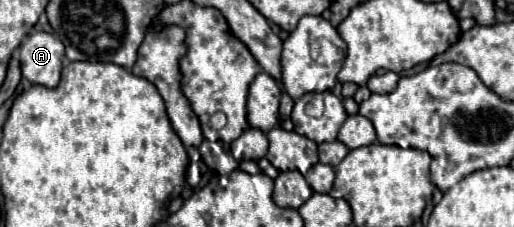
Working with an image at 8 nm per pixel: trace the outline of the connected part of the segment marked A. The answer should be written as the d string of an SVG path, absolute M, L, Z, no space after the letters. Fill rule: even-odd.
M35 32L21 42L21 72L23 76L47 88L55 88L61 78L65 48L57 34Z

